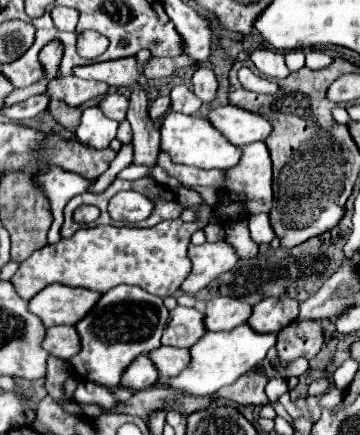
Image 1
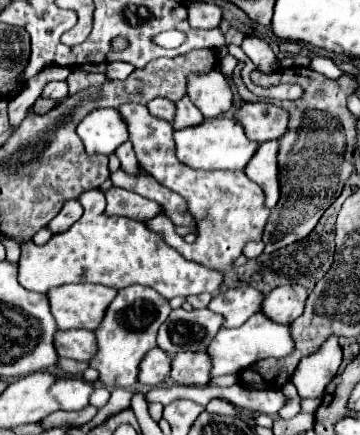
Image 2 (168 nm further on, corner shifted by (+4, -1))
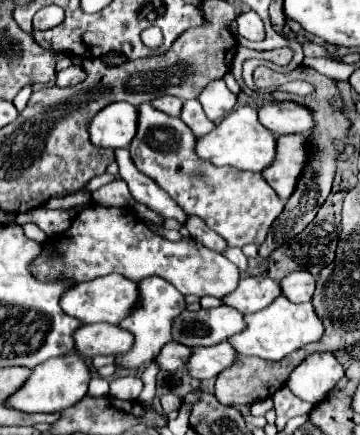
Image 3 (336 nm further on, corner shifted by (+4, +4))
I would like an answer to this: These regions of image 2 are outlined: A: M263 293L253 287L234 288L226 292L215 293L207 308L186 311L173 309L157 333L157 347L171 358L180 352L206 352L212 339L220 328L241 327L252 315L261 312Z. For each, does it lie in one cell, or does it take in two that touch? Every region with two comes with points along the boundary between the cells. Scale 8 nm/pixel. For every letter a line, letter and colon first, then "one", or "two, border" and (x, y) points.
A: two, border (206, 308), (217, 312), (222, 317), (223, 327)

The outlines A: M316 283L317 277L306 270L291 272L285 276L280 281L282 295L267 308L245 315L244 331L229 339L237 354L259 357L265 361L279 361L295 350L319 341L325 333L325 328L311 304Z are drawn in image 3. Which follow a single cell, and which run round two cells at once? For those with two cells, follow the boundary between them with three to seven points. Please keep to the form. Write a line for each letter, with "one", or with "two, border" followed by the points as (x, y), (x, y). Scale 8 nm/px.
A: two, border (282, 295), (292, 302), (310, 303)

